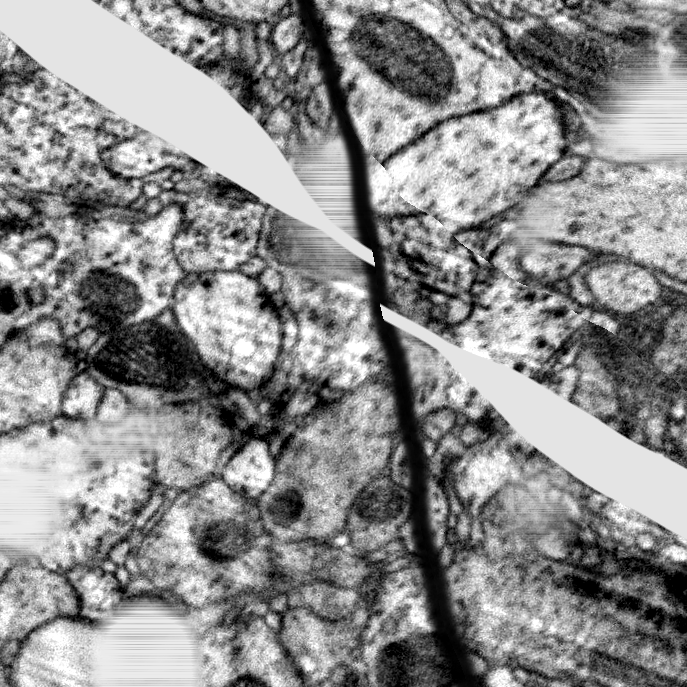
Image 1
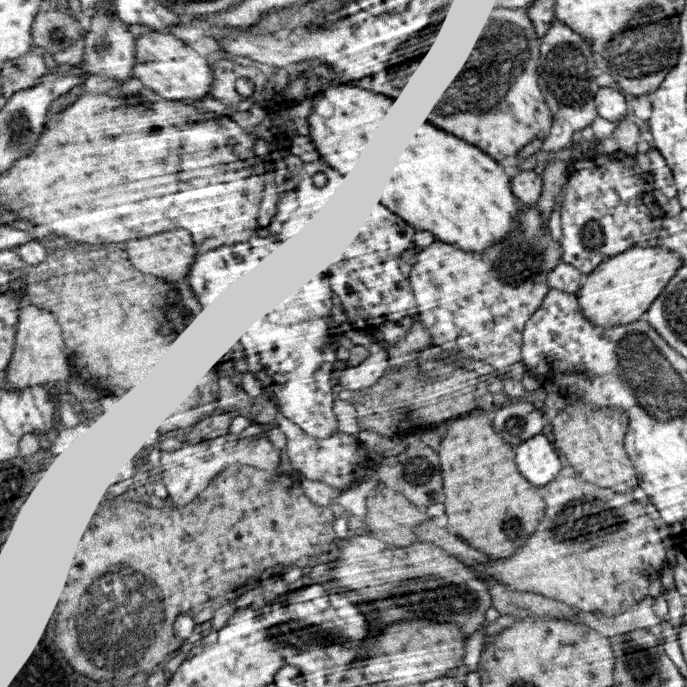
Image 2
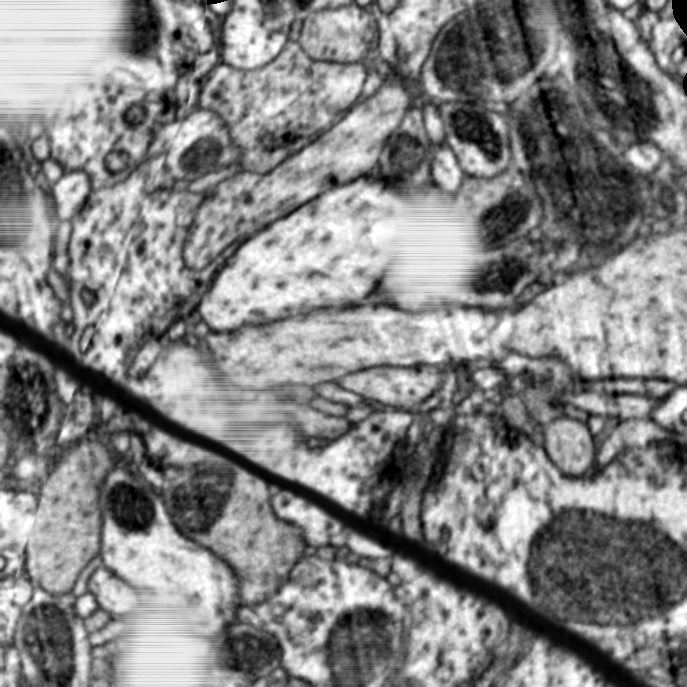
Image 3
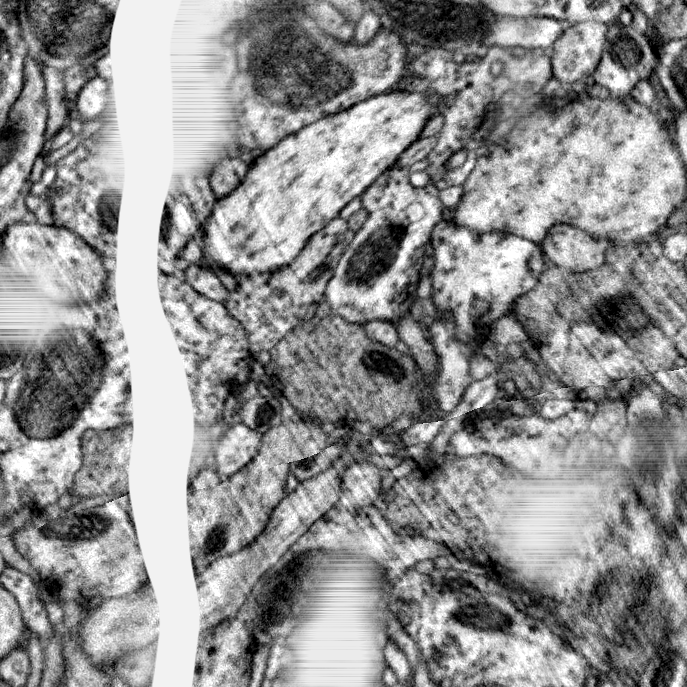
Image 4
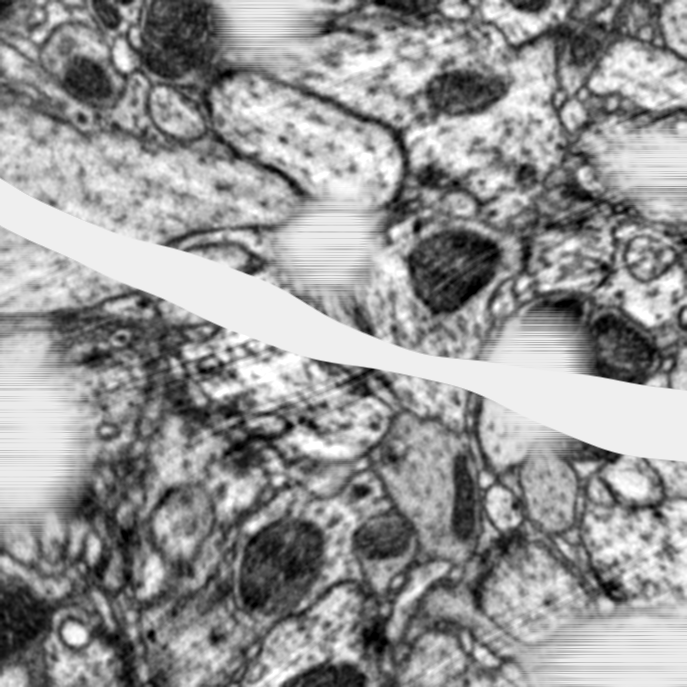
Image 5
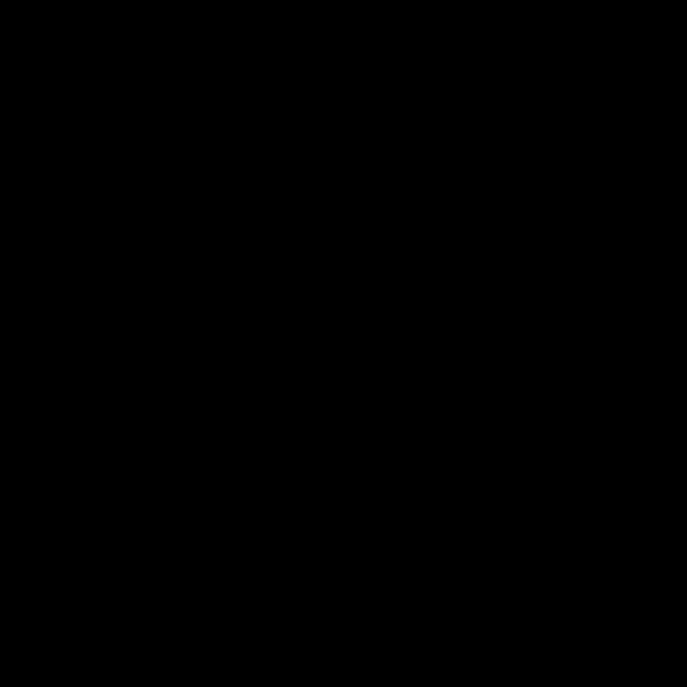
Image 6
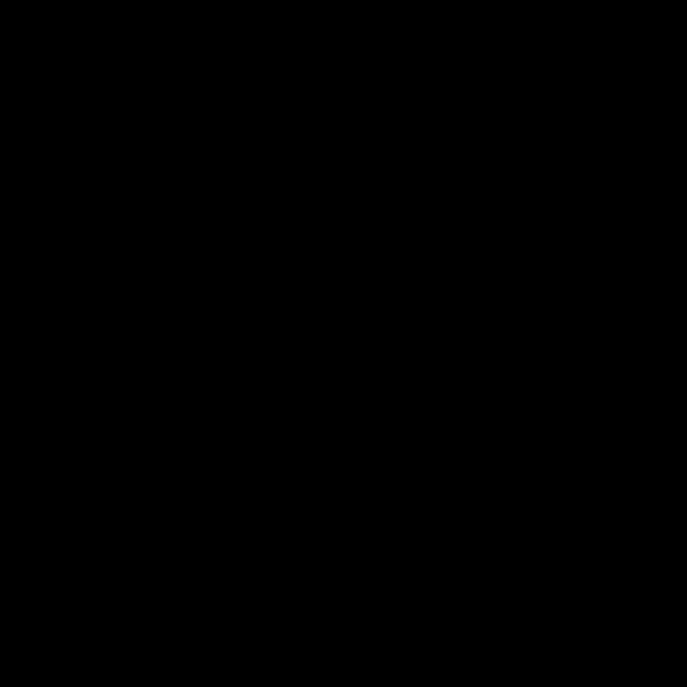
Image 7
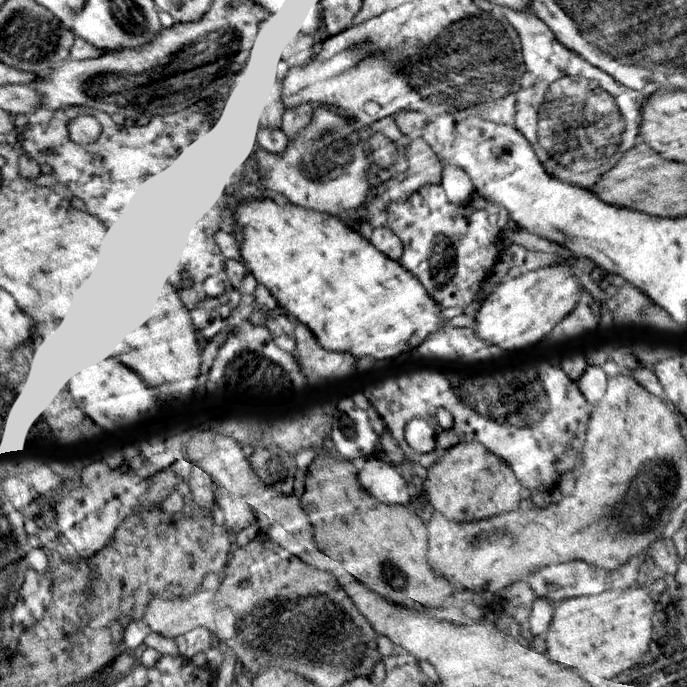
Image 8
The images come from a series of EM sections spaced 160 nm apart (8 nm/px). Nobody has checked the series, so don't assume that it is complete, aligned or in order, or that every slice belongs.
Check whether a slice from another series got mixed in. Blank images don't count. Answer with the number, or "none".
none

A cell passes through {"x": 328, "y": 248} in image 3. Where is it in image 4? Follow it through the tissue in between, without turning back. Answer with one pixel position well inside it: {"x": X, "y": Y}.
{"x": 306, "y": 184}

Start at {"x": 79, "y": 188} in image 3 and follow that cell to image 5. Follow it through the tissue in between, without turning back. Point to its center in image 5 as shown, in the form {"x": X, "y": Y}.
{"x": 572, "y": 115}

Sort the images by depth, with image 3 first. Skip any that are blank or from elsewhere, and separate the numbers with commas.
3, 5, 1, 2, 4, 8

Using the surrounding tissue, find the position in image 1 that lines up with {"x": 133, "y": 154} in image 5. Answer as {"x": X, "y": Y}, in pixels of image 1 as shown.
{"x": 672, "y": 185}

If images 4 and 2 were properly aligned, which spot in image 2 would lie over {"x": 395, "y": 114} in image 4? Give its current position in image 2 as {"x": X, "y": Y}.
{"x": 354, "y": 119}

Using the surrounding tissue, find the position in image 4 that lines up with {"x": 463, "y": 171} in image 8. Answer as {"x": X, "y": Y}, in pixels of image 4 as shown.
{"x": 85, "y": 105}

